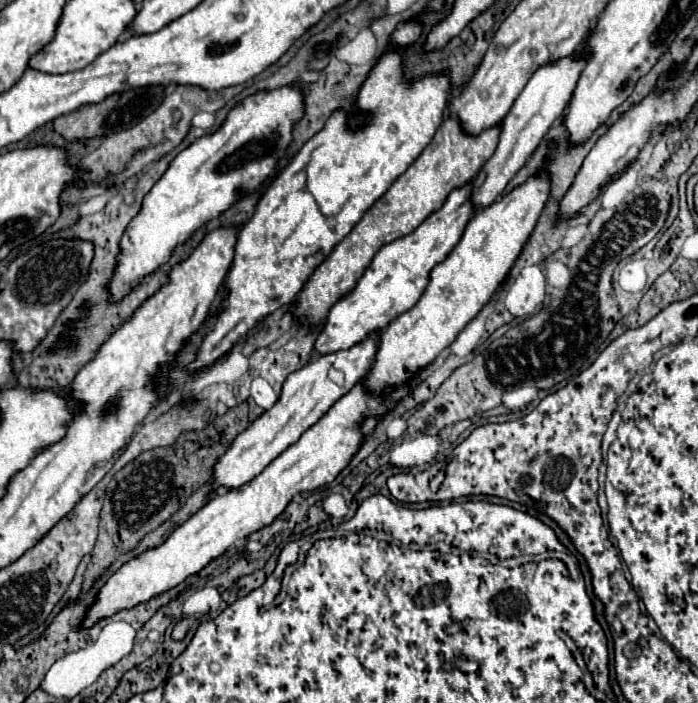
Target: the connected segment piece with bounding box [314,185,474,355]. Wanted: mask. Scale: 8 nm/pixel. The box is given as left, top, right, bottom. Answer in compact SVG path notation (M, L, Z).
M472 185L454 189L448 195L446 203L436 213L432 213L416 231L384 245L376 253L376 257L372 259L370 267L364 271L356 287L332 305L322 325L322 331L318 333L314 343L314 351L318 355L328 355L340 349L354 347L356 343L364 341L372 331L386 329L388 323L392 323L396 317L412 309L412 305L416 305L416 301L420 299L422 291L428 285L430 271L434 269L434 265L448 257L448 253L460 241L464 227L474 215L470 191Z

